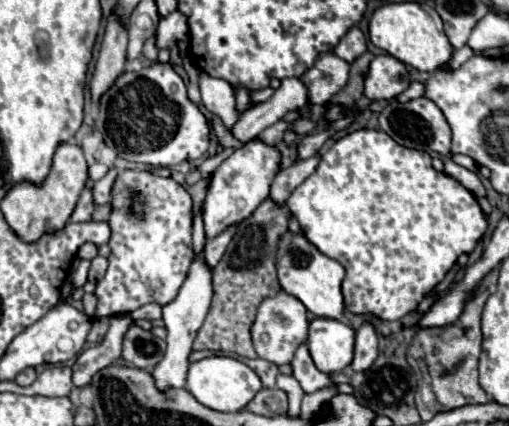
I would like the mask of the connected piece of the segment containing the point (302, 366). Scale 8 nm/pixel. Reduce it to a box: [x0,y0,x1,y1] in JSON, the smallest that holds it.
[292,344,332,394]

